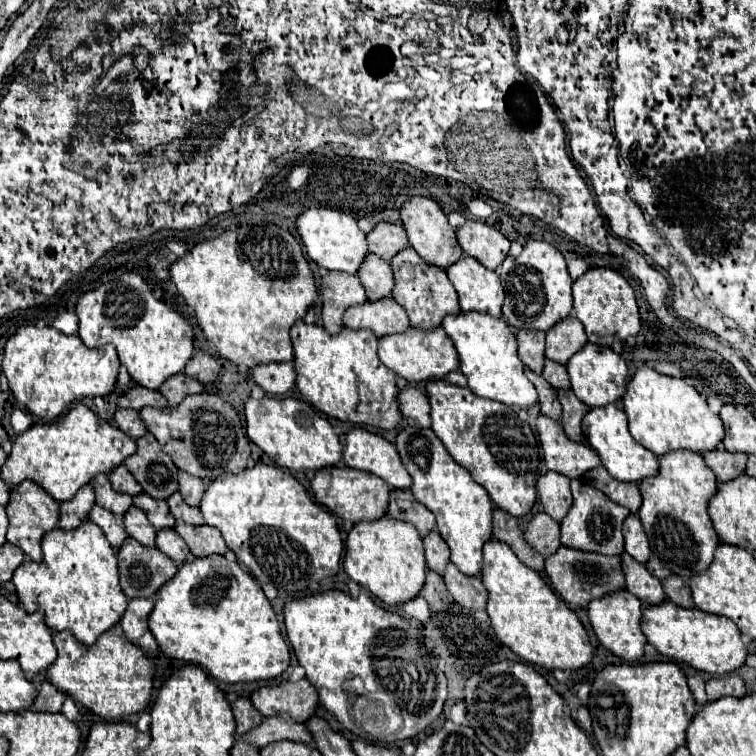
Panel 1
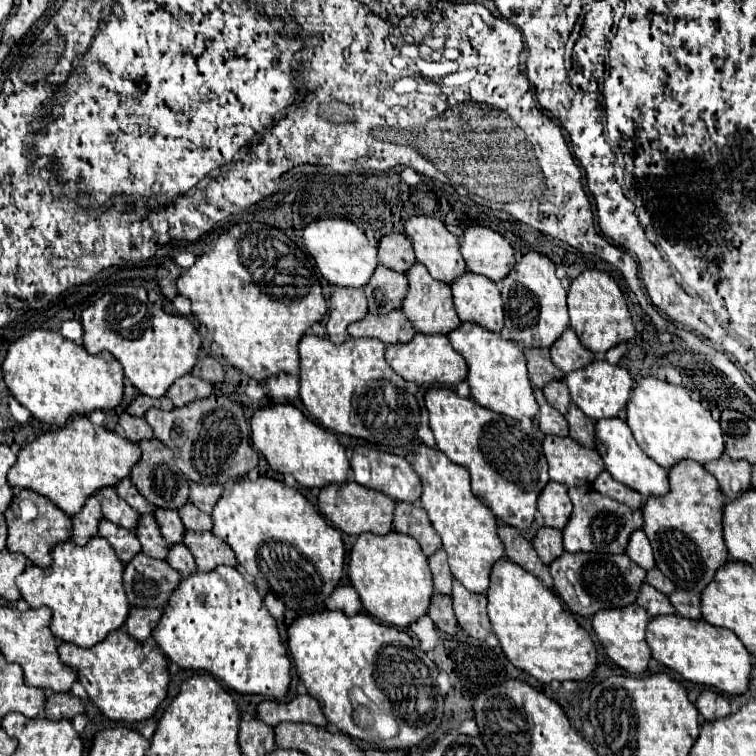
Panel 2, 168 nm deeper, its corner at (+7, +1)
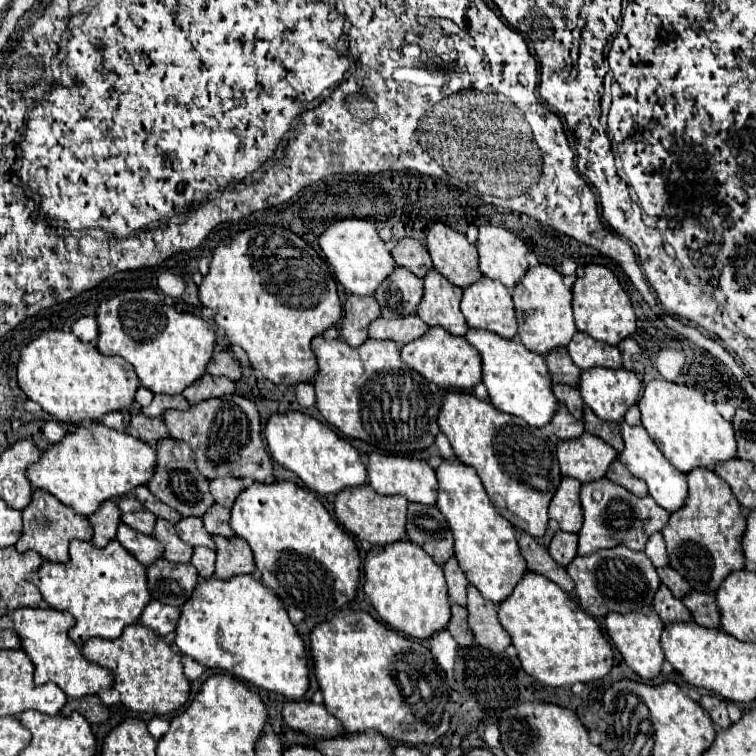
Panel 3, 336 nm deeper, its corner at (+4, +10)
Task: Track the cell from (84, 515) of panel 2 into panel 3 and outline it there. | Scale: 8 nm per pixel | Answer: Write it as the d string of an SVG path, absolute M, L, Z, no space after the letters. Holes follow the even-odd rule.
M107 502L103 504L103 508L99 512L95 512L95 516L89 516L91 520L91 526L93 526L93 544L103 548L105 544L109 544L115 534L117 534L117 528L121 524L121 512L119 512L119 506L117 502Z

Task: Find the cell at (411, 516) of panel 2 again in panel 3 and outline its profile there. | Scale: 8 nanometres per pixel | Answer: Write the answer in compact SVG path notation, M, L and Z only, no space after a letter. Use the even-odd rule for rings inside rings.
M409 504L407 510L407 538L421 546L439 566L451 558L453 534L445 516L437 508L427 508L423 504Z

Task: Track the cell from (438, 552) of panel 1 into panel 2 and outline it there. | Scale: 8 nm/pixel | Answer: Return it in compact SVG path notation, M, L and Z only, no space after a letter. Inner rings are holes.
M438 549L434 555L428 557L428 565L432 571L432 579L434 579L434 589L436 593L444 593L450 595L452 589L452 573L448 569L448 561L446 561L446 551Z

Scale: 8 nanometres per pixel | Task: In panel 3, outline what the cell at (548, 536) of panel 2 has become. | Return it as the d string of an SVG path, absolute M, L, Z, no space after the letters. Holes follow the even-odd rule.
M557 532L549 544L549 554L559 566L567 568L567 564L577 556L577 534Z

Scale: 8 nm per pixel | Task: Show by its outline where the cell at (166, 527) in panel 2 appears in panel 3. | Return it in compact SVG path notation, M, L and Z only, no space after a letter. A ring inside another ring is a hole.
M181 518L179 524L175 524L175 530L179 532L179 538L191 546L207 546L215 550L213 536L205 530L201 518Z

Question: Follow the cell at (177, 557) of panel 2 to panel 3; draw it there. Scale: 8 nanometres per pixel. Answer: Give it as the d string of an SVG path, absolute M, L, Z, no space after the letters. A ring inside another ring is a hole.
M195 548L191 564L197 568L199 576L209 580L215 576L215 552L209 548Z

